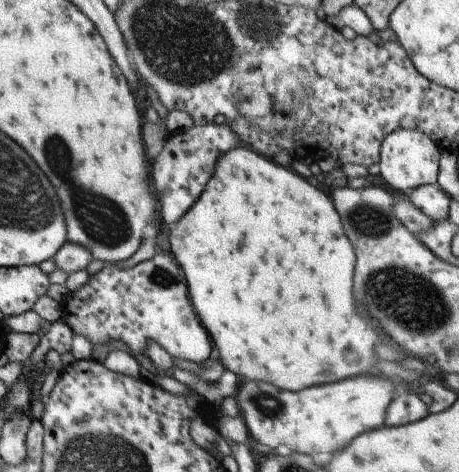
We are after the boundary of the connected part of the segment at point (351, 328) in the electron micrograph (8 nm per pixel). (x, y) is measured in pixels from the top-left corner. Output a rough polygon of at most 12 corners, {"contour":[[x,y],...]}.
{"contour":[[232,148],[171,226],[220,364],[377,374],[332,200]]}

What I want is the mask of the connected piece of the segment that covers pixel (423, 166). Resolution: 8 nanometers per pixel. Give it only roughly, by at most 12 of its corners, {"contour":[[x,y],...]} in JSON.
{"contour":[[419,130],[382,141],[380,177],[404,193],[437,184],[441,152]]}

